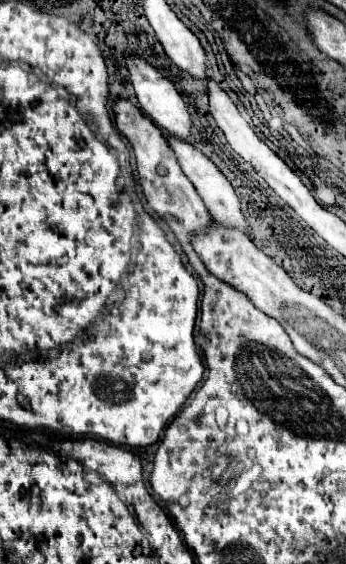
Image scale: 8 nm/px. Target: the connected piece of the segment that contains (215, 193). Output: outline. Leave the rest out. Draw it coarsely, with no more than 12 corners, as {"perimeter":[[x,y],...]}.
{"perimeter":[[168,138],[210,216],[246,230],[238,196],[210,158]]}

